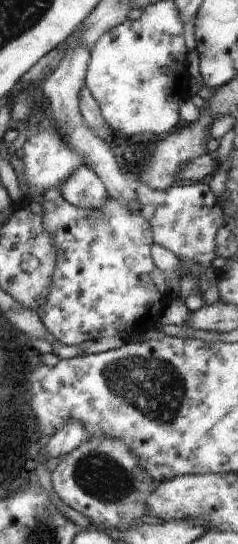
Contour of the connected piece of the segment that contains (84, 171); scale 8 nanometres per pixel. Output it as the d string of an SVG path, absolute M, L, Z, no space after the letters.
M86 165L63 184L61 196L69 205L83 209L99 209L109 198L99 176Z

